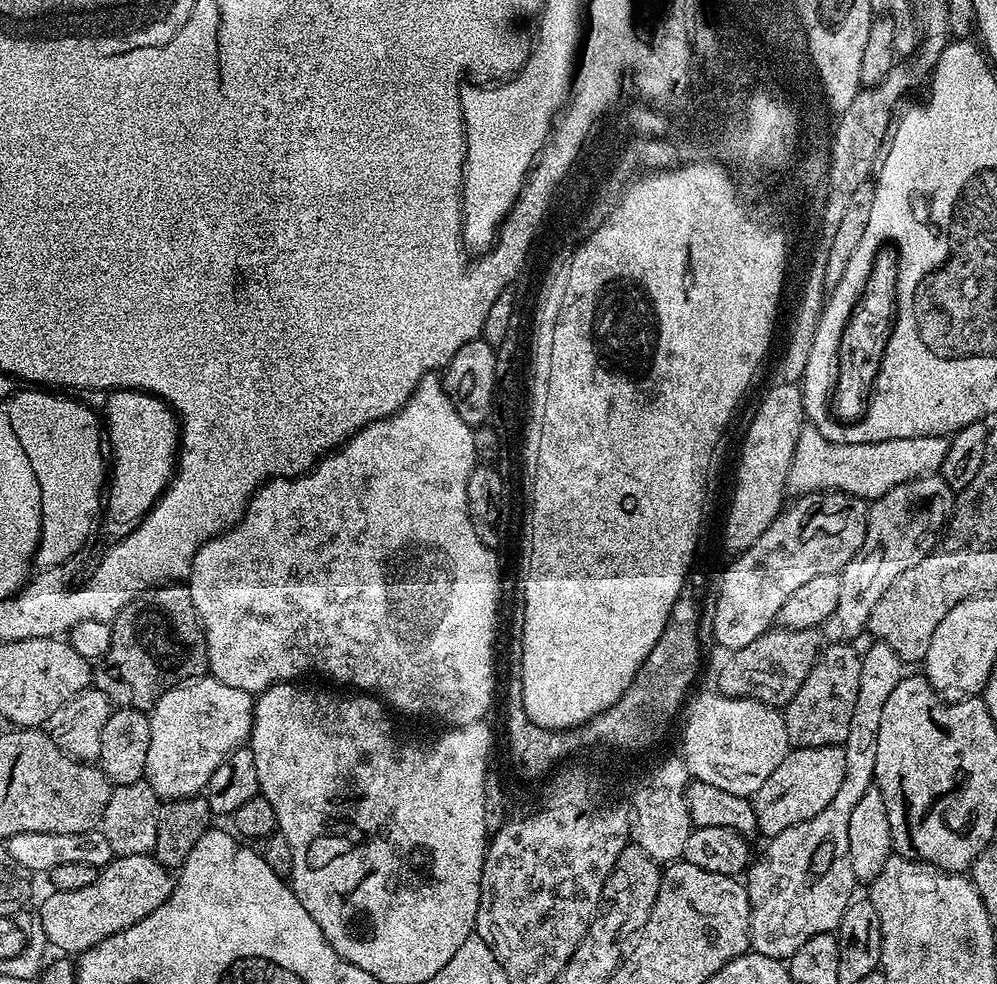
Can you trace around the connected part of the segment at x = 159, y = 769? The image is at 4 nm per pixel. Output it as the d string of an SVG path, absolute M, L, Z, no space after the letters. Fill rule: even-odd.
M215 678L189 680L158 698L150 710L150 750L146 753L144 779L161 801L199 797L203 793L210 782L210 774L214 774L224 759L251 737L253 707L253 693L226 686Z

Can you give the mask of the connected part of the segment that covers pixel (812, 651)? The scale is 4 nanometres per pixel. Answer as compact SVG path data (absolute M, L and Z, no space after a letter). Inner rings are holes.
M779 626L763 632L754 638L754 642L750 642L750 646L742 646L727 657L729 660L716 676L715 691L730 698L761 700L773 706L788 704L790 698L798 694L798 686L806 682L806 674L810 674L821 651L820 634L815 628L790 630Z

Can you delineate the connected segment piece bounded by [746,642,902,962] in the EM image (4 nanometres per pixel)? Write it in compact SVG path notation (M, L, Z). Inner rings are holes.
M872 642L868 649L863 649L860 657L862 670L858 678L858 702L854 702L854 714L850 717L850 734L846 734L843 750L846 754L846 776L842 778L842 786L830 806L822 810L822 814L814 814L806 822L798 822L798 826L790 826L790 830L782 830L782 834L771 837L767 841L768 849L764 852L764 861L753 859L747 869L746 887L750 902L750 948L751 951L769 956L781 962L787 961L814 934L835 933L842 922L842 914L846 914L849 904L854 899L852 891L858 888L854 878L854 870L850 870L850 813L855 804L862 799L862 794L873 787L876 771L874 762L878 762L878 725L882 722L882 710L890 699L894 686L902 679L902 662L890 646Z

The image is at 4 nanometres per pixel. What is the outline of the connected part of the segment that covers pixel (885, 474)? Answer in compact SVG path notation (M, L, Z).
M804 426L800 430L798 444L794 446L794 458L790 462L786 488L792 494L845 492L871 502L902 482L939 473L946 458L948 442L947 436L923 436L894 438L869 444L835 444L818 429Z

